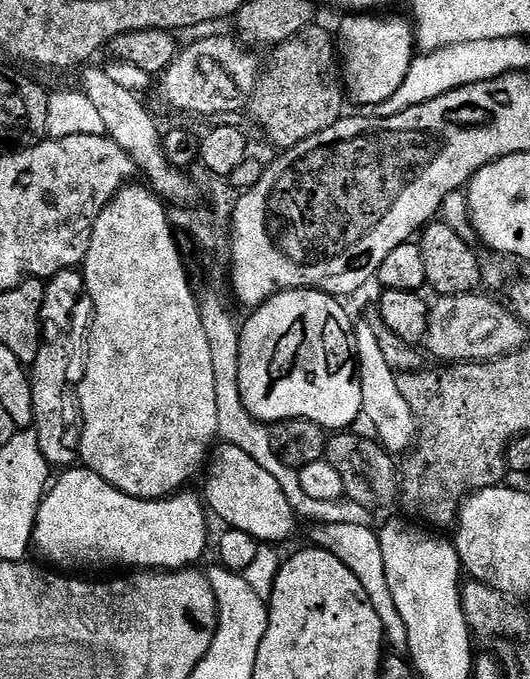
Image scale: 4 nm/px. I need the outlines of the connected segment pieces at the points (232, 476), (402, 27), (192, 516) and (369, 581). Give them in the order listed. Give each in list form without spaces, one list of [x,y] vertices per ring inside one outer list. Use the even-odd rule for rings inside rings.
[[[217,443],[211,449],[210,459],[206,464],[208,481],[204,484],[204,496],[212,507],[211,515],[228,523],[229,529],[250,534],[258,542],[280,544],[288,540],[296,532],[298,517],[290,502],[286,502],[286,494],[282,494],[282,486],[250,454],[238,450],[233,444]]]
[[[348,14],[343,17],[345,20],[340,24],[340,36],[338,32],[338,48],[342,56],[342,79],[349,97],[352,96],[360,104],[371,106],[386,102],[402,82],[406,82],[406,74],[410,70],[414,59],[414,53],[417,51],[416,37],[413,29],[408,28],[404,20],[399,20],[396,16],[384,17],[384,14]]]
[[[73,466],[67,470],[61,471],[60,476],[55,477],[54,483],[45,491],[43,500],[40,501],[40,509],[36,515],[36,525],[32,531],[31,547],[36,548],[49,560],[52,565],[60,570],[72,570],[77,564],[80,568],[120,568],[116,570],[159,570],[162,572],[179,572],[182,568],[192,568],[199,565],[199,560],[203,558],[204,551],[208,548],[208,520],[209,517],[203,516],[200,512],[192,512],[192,500],[188,496],[180,496],[184,494],[173,494],[167,498],[159,500],[140,500],[136,496],[126,494],[122,490],[118,490],[114,486],[110,486],[110,482],[106,482],[97,472],[91,472],[89,468],[83,466]]]
[[[346,522],[333,524],[312,524],[308,536],[317,548],[325,548],[338,562],[342,562],[362,582],[362,590],[366,590],[366,598],[374,606],[374,614],[382,618],[382,626],[386,640],[396,640],[396,628],[400,628],[402,618],[394,606],[394,594],[390,594],[390,582],[386,582],[386,562],[382,562],[382,546],[377,529],[372,526],[349,526]]]

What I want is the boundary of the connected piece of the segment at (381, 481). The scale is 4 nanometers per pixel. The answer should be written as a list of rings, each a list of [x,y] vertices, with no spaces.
[[[344,430],[333,435],[328,441],[326,459],[330,466],[342,478],[344,496],[358,502],[358,506],[366,506],[373,510],[388,508],[398,500],[398,464],[387,448],[375,439],[367,440],[353,436],[351,431]]]

